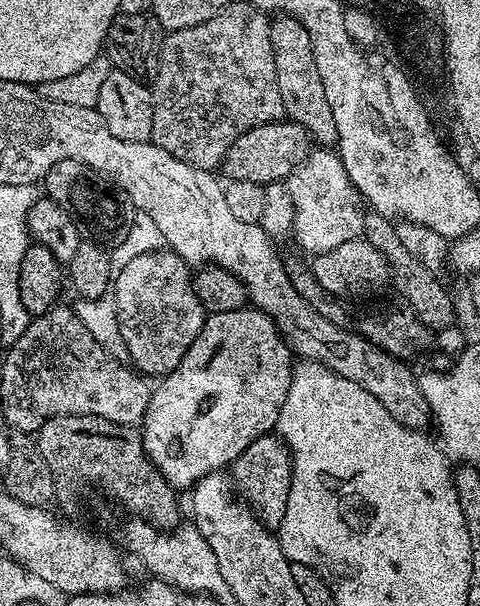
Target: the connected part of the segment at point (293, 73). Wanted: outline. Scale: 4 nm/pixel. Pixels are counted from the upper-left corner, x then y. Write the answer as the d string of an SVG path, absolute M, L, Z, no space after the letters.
M276 16L271 23L273 63L277 67L277 87L281 87L281 103L288 121L296 121L319 147L331 147L337 142L337 123L333 123L333 110L329 107L325 86L313 59L313 39L301 27L296 17Z

